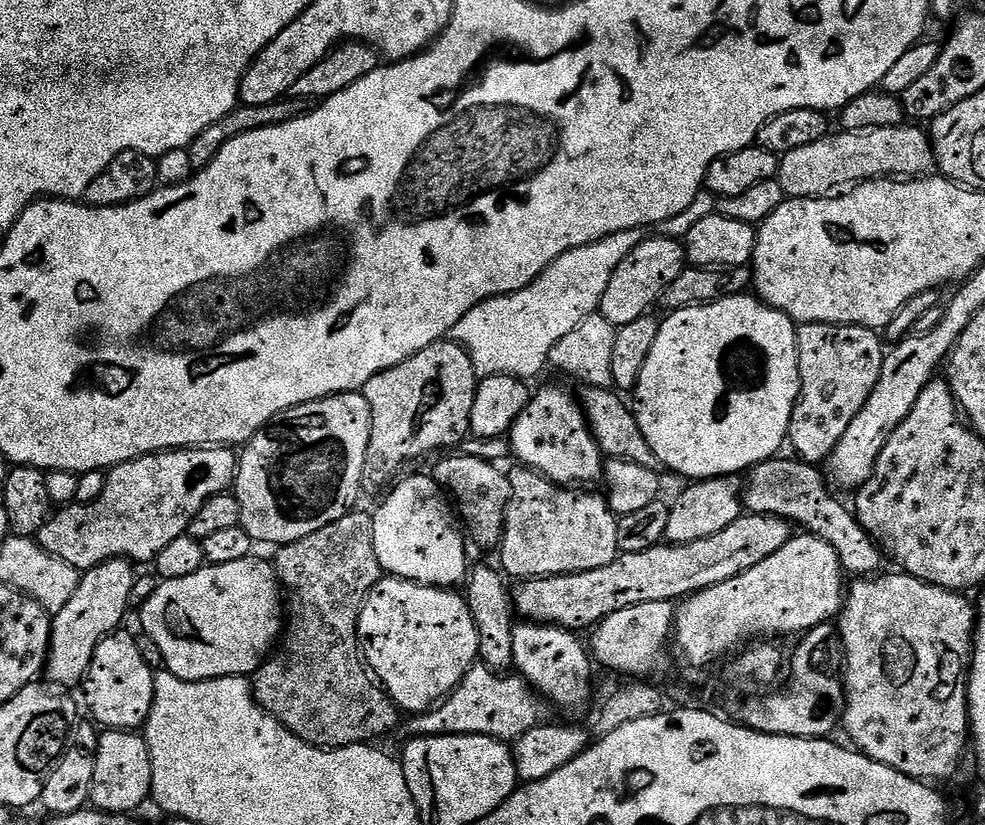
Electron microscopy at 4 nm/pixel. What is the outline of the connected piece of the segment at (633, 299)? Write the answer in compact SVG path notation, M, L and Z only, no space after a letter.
M667 234L653 238L645 238L622 262L618 262L618 270L614 270L614 278L610 278L610 286L606 286L606 294L602 294L599 316L606 318L616 328L627 326L638 318L649 315L655 304L661 303L665 290L682 274L686 267L684 245L679 239Z

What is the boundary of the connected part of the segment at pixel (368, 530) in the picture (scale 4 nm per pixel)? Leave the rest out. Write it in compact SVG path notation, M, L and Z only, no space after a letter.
M360 511L347 512L345 516L338 518L338 522L330 522L330 526L322 526L322 530L314 530L314 534L310 534L298 542L290 542L275 549L275 570L280 581L280 587L286 593L286 631L279 641L278 647L268 656L250 680L252 694L259 702L261 708L267 710L282 726L286 726L286 730L290 730L295 736L302 738L308 744L314 745L315 748L345 748L347 744L372 742L375 741L375 736L384 736L387 732L394 731L396 723L402 719L401 713L396 705L392 703L388 693L384 691L384 687L380 685L379 680L372 675L368 665L364 663L364 657L360 650L360 635L358 634L360 611L364 605L364 600L370 594L370 590L382 578L378 554L374 554L373 513L371 511Z

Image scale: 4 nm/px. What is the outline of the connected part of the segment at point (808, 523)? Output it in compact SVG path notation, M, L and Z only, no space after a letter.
M782 457L765 460L749 471L748 484L745 483L742 492L745 509L753 515L778 516L791 523L802 524L811 535L831 543L845 573L856 578L875 577L881 571L882 549L861 526L853 509L832 496L827 477L817 465L799 458Z

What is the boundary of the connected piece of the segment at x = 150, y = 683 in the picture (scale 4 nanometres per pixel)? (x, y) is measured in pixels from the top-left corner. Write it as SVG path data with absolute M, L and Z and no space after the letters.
M117 630L101 642L98 650L94 650L94 658L90 662L90 670L84 675L82 691L88 708L92 711L91 719L97 725L108 730L140 730L148 720L148 715L154 702L154 686L156 677L154 669L142 658L142 650L138 650L138 639L135 635Z

